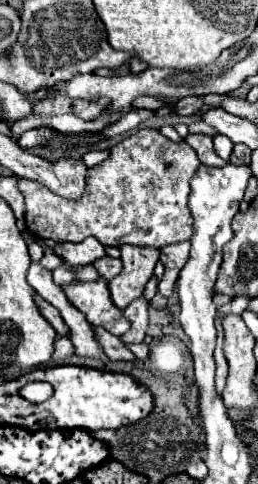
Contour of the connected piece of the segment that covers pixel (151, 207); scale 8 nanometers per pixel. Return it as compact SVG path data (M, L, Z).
M142 129L124 141L116 143L110 151L110 157L88 169L86 173L86 191L80 199L64 199L38 181L18 179L18 189L24 195L26 203L26 227L34 237L52 239L52 241L70 241L80 243L86 237L96 237L102 245L120 247L120 245L138 245L138 247L164 247L170 243L186 241L192 237L192 221L188 209L190 195L190 177L200 165L194 149L188 143L174 143L166 139L158 129Z

